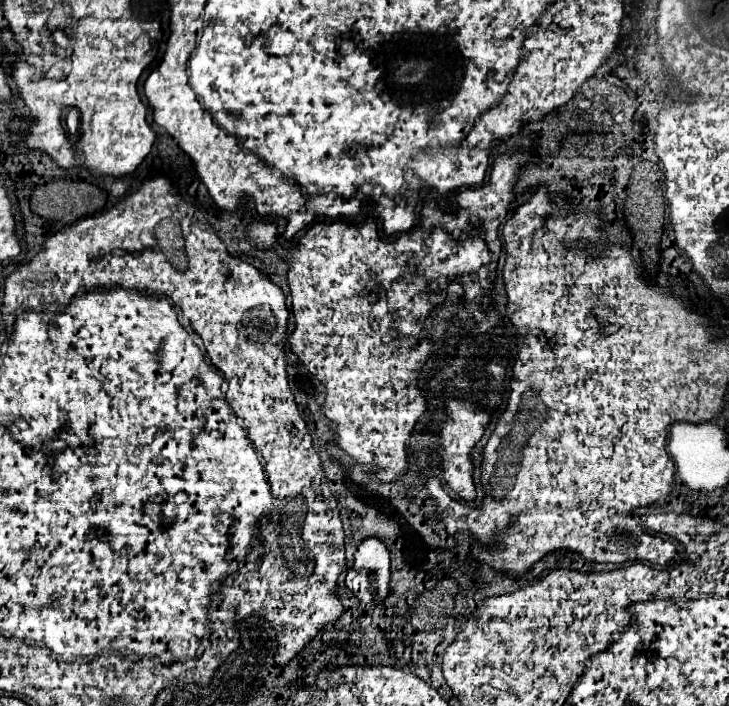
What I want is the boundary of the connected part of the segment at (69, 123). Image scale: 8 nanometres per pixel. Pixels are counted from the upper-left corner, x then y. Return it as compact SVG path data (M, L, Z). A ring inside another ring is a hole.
M70 108L70 110L68 110L68 116L66 116L66 130L68 130L68 136L78 136L78 126L80 126L78 110L76 110L76 108Z

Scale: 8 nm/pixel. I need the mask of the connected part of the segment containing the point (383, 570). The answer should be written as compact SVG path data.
M364 538L354 556L354 568L346 576L348 588L360 602L384 600L390 580L390 550L378 538Z

